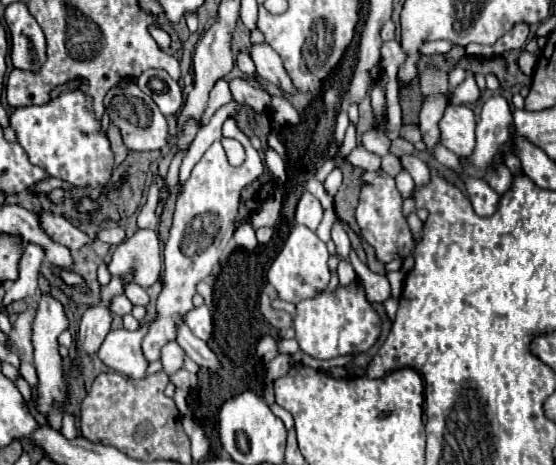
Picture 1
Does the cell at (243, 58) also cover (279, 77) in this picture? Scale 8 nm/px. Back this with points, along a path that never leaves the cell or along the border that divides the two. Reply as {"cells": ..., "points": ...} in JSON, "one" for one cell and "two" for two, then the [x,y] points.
{"cells":"two","points":[[247,49],[251,54],[252,62],[255,62],[256,74],[258,75],[259,81]]}

